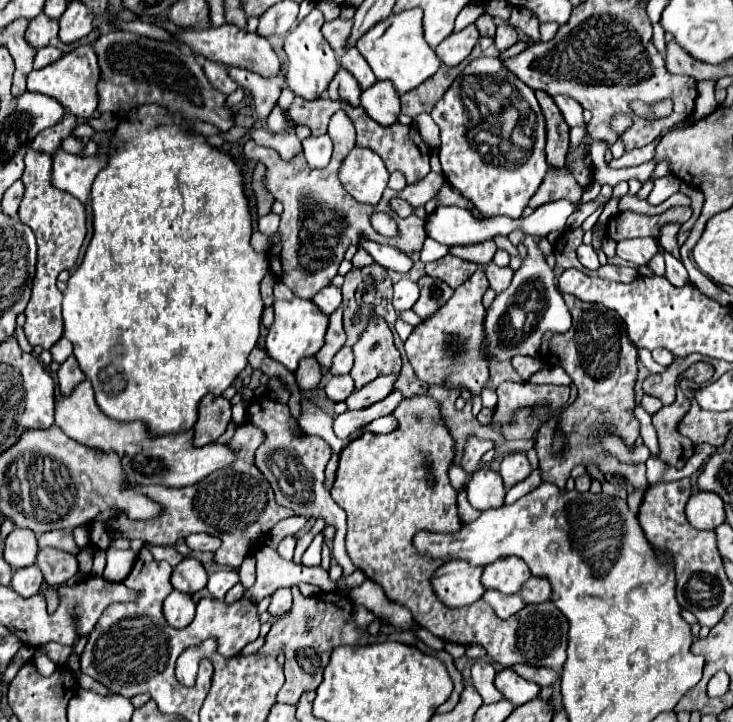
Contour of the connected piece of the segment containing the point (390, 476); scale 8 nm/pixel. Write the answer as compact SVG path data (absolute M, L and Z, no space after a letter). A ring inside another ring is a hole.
M429 396L405 398L393 416L399 420L399 428L391 434L363 434L361 438L349 442L349 446L341 452L339 468L335 474L335 484L331 488L333 500L347 512L347 552L353 564L365 572L365 576L383 586L389 600L411 610L415 622L421 628L427 628L433 636L453 642L453 644L479 644L487 650L487 654L501 664L503 668L511 668L513 664L529 664L529 666L547 666L553 670L561 670L567 660L567 618L553 606L553 602L543 604L527 604L519 614L501 620L493 608L485 600L477 600L471 606L449 608L435 594L429 578L433 572L445 564L445 560L433 560L427 554L419 554L413 546L413 538L417 532L459 532L463 522L457 514L457 490L449 484L449 476L445 474L445 466L449 466L449 458L455 456L455 442L449 430L439 420L439 406Z

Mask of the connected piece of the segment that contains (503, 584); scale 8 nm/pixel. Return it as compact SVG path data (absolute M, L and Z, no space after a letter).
M501 558L483 572L483 586L503 594L519 594L521 586L531 578L529 566L521 558Z

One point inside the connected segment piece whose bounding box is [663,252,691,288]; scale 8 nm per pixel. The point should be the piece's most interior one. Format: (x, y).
(676, 274)

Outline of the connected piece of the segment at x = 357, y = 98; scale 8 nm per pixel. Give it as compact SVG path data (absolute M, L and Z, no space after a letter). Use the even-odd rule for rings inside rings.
M341 68L333 82L329 84L329 90L327 94L333 98L333 100L339 100L339 102L347 102L351 106L359 106L361 102L361 86L359 82L353 78L353 74L349 74L349 70Z

